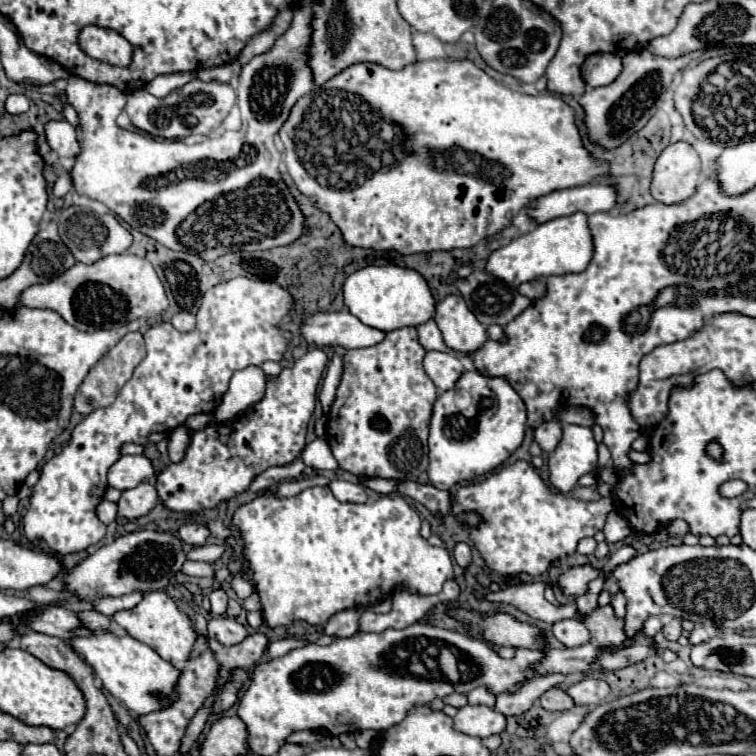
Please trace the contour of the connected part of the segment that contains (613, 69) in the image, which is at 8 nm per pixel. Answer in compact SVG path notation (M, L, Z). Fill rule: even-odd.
M595 53L589 55L581 67L581 75L587 83L587 87L603 87L615 81L615 77L621 73L621 57L615 53Z

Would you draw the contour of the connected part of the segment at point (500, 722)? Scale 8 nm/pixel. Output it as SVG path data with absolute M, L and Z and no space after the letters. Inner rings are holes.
M465 705L453 717L455 729L473 737L499 735L507 727L507 717L487 705Z

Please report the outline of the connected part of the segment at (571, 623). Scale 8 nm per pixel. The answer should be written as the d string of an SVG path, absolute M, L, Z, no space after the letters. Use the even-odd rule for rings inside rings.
M563 619L553 623L551 627L553 635L565 645L565 647L581 647L589 641L587 627L577 619Z

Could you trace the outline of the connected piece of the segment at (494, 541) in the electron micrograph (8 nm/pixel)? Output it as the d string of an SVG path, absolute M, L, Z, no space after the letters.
M515 461L497 473L489 475L485 481L471 483L457 487L453 491L453 505L451 513L459 517L461 513L477 513L481 517L479 525L465 525L469 529L469 537L473 545L477 547L479 555L483 557L485 565L501 575L513 575L513 573L527 573L531 577L537 577L553 567L557 559L563 559L571 555L577 549L579 539L593 537L595 531L603 529L607 515L615 509L611 497L601 497L597 501L579 501L571 495L559 493L545 485L545 481L539 477L535 467L527 461Z

